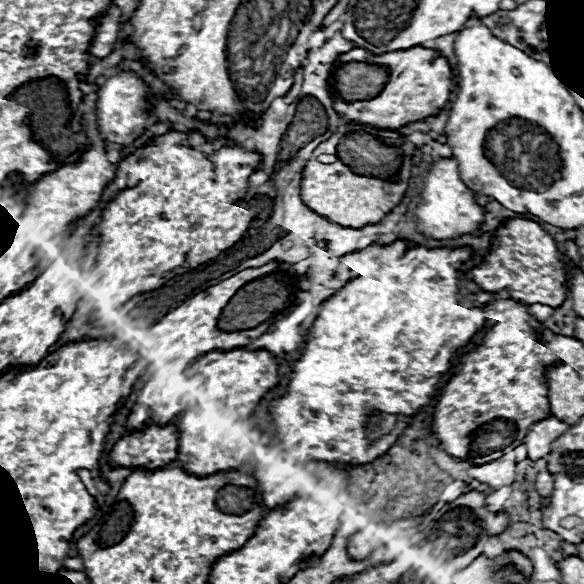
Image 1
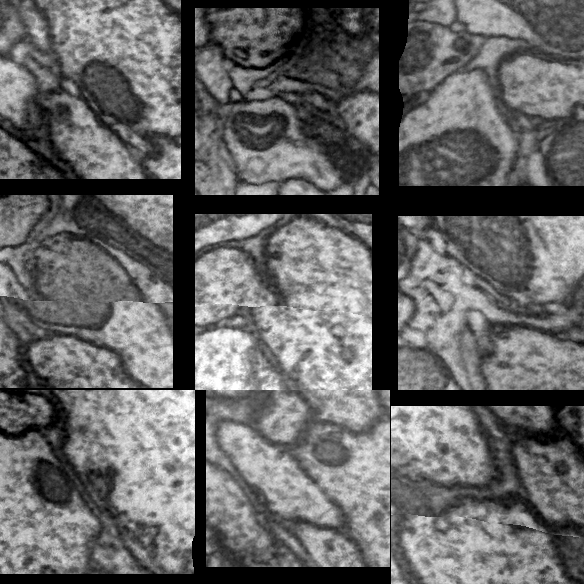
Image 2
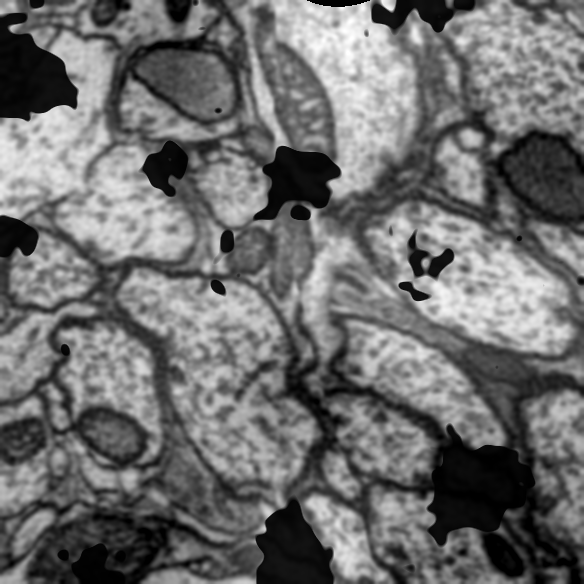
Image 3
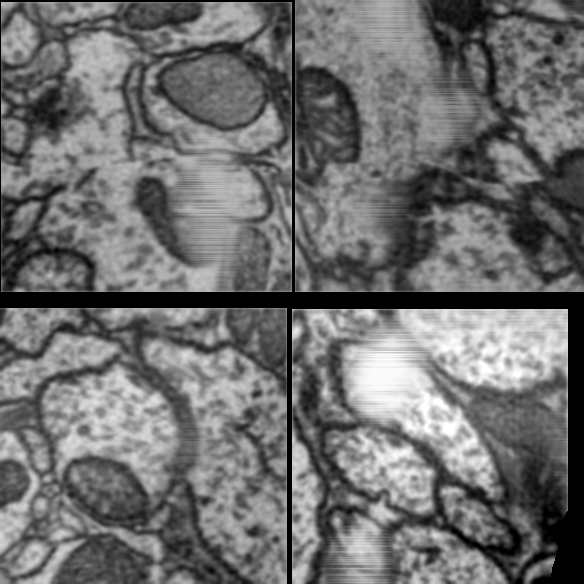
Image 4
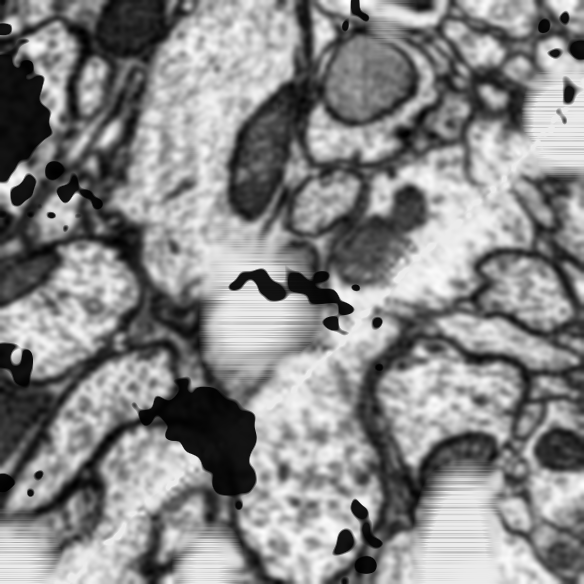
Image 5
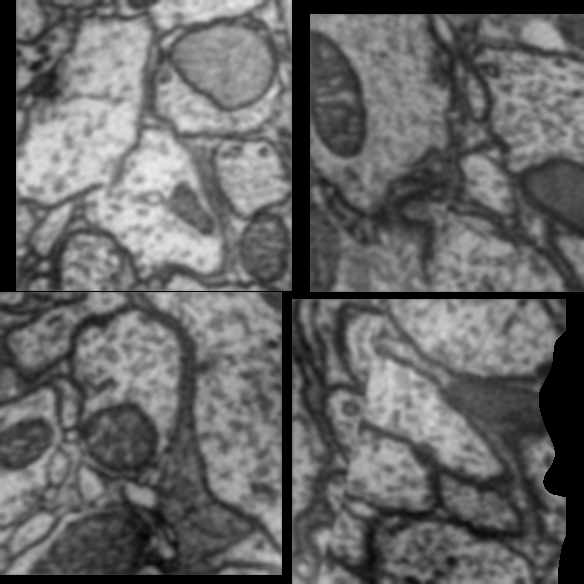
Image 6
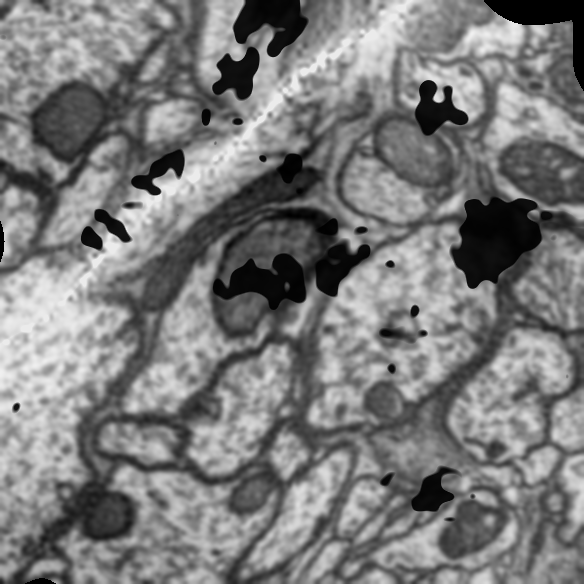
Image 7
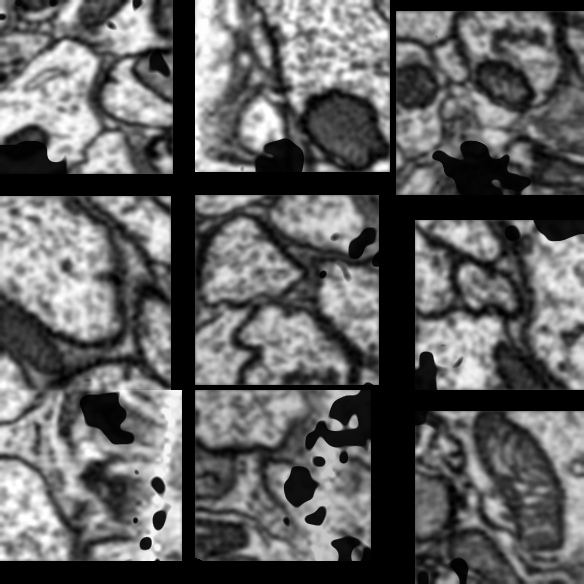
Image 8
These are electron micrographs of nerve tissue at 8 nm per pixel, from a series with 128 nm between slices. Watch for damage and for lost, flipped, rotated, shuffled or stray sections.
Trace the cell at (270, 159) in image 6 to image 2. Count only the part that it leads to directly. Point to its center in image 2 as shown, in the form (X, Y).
(8, 221)

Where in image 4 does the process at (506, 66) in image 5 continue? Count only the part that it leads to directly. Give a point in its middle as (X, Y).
(47, 61)

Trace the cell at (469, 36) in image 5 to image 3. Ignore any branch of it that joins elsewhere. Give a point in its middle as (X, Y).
(34, 152)

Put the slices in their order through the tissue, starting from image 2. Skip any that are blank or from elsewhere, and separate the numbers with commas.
2, 7, 1, 8, 3, 6, 4, 5

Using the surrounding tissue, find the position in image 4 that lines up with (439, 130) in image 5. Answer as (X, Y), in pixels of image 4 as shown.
(149, 128)

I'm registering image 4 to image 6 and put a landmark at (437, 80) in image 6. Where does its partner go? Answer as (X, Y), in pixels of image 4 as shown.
(429, 76)

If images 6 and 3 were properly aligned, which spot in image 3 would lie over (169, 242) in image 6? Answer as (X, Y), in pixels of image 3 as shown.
(148, 246)

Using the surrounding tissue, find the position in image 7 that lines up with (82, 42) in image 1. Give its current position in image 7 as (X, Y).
(113, 67)

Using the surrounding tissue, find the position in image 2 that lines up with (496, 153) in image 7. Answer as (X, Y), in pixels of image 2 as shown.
(506, 145)

